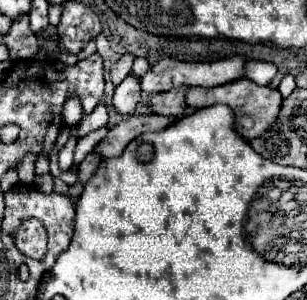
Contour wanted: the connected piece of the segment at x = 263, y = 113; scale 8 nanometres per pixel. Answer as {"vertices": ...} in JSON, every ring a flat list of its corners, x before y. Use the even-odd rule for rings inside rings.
{"vertices":[[242,78,240,82,230,82,230,84,218,86,218,88,188,88,186,104,190,108,196,108,196,110,214,106,214,104,230,106,232,112,234,112,234,130,244,140,252,140,252,138,258,138,266,130,266,126,270,126,278,118,282,96,268,86,258,86,252,80]]}

